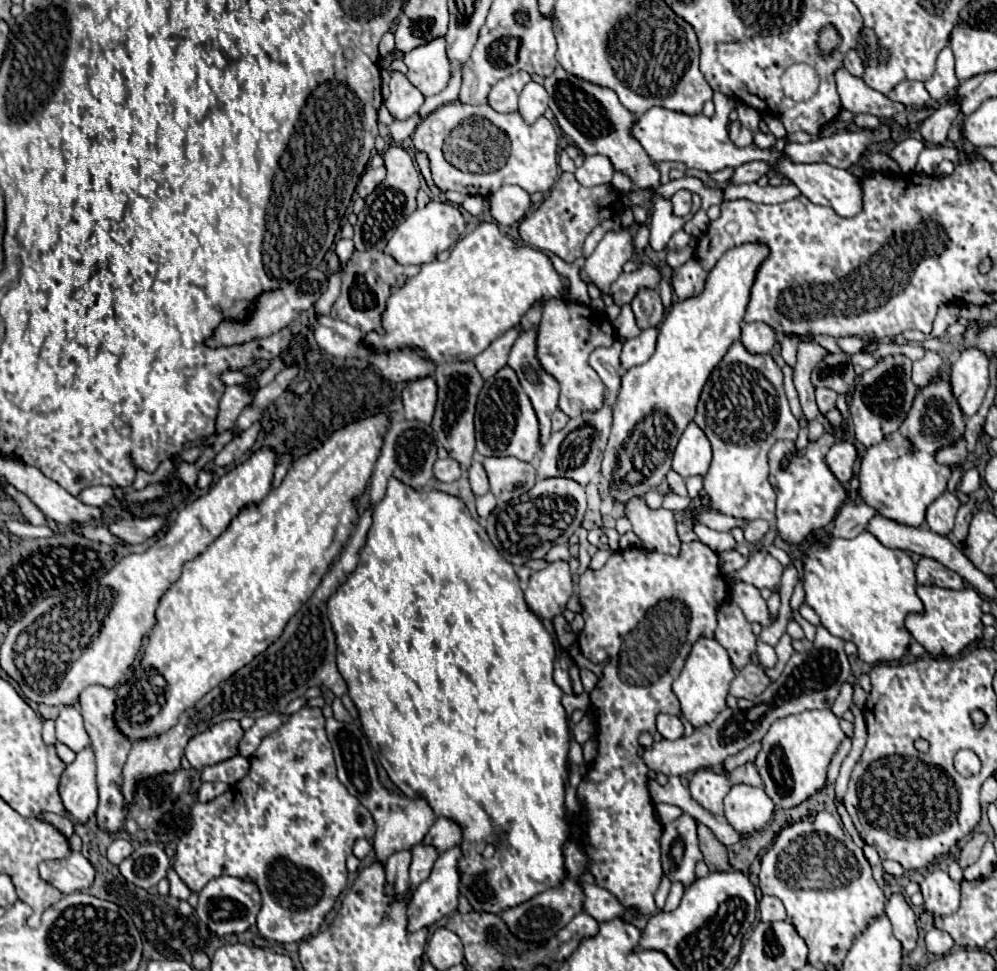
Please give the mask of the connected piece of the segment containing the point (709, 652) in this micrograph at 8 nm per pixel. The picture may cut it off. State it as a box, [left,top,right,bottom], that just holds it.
[673,638,735,730]

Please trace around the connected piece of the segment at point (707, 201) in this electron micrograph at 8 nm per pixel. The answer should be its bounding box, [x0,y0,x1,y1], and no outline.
[699,188,721,210]

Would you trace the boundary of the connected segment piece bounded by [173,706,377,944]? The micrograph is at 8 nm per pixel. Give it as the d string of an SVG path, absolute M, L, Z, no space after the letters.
M303 706L299 712L273 734L265 736L251 756L251 770L225 794L211 802L195 802L191 806L191 828L179 840L173 858L173 870L189 886L199 892L215 876L235 876L251 880L261 894L261 910L257 914L257 930L263 938L275 942L299 942L317 934L321 922L335 906L341 890L347 886L345 860L357 838L373 838L375 820L371 812L347 792L335 774L331 744L325 734L325 718L319 708Z

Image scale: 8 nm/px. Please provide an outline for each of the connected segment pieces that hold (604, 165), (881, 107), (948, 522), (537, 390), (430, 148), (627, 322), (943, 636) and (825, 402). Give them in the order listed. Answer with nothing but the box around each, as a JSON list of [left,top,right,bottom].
[[575,156,613,186],[835,68,931,126],[927,492,959,534],[509,328,559,444],[411,100,561,198],[613,304,641,338],[905,586,981,656],[815,388,837,414]]

